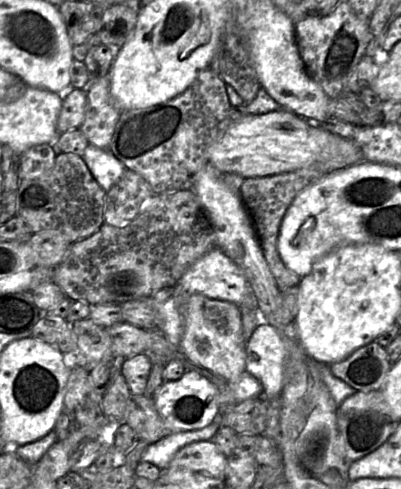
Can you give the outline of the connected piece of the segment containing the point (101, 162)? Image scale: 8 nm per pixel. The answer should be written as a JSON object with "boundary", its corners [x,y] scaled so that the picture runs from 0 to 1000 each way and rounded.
{"boundary":[[[224,292],[209,307],[204,323],[237,368],[264,393],[297,370],[317,348],[272,305],[254,305]]]}

